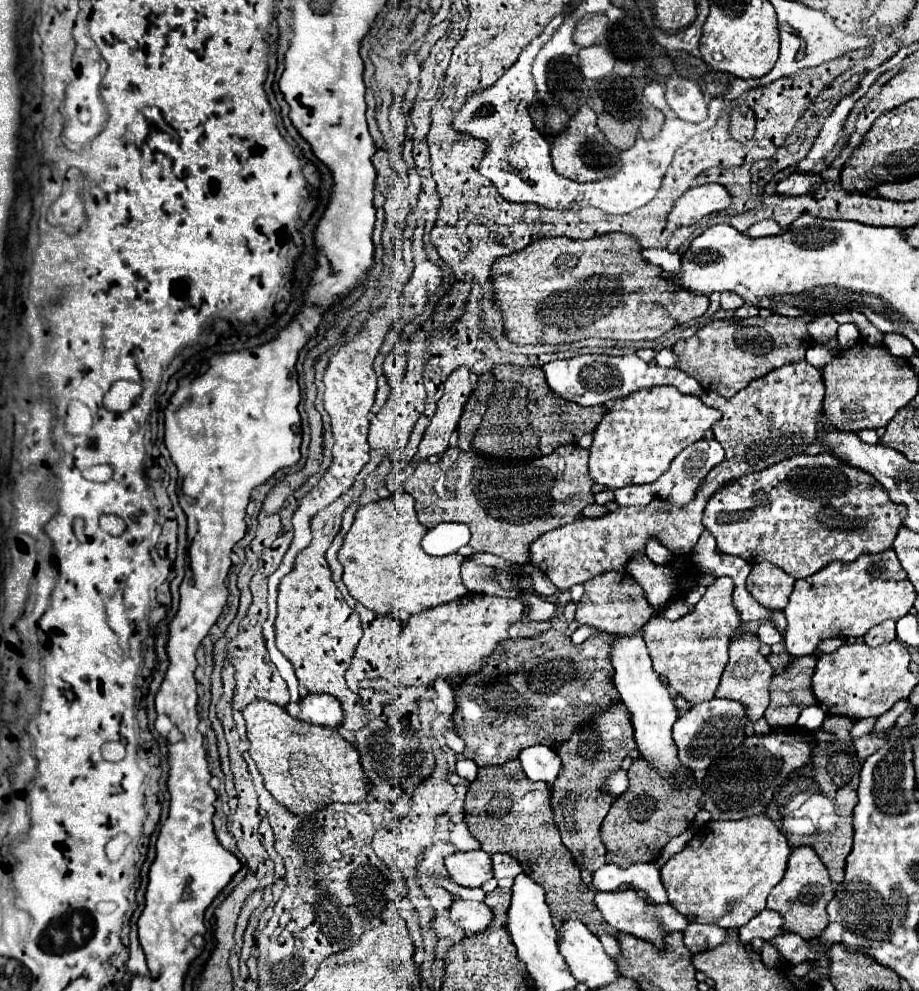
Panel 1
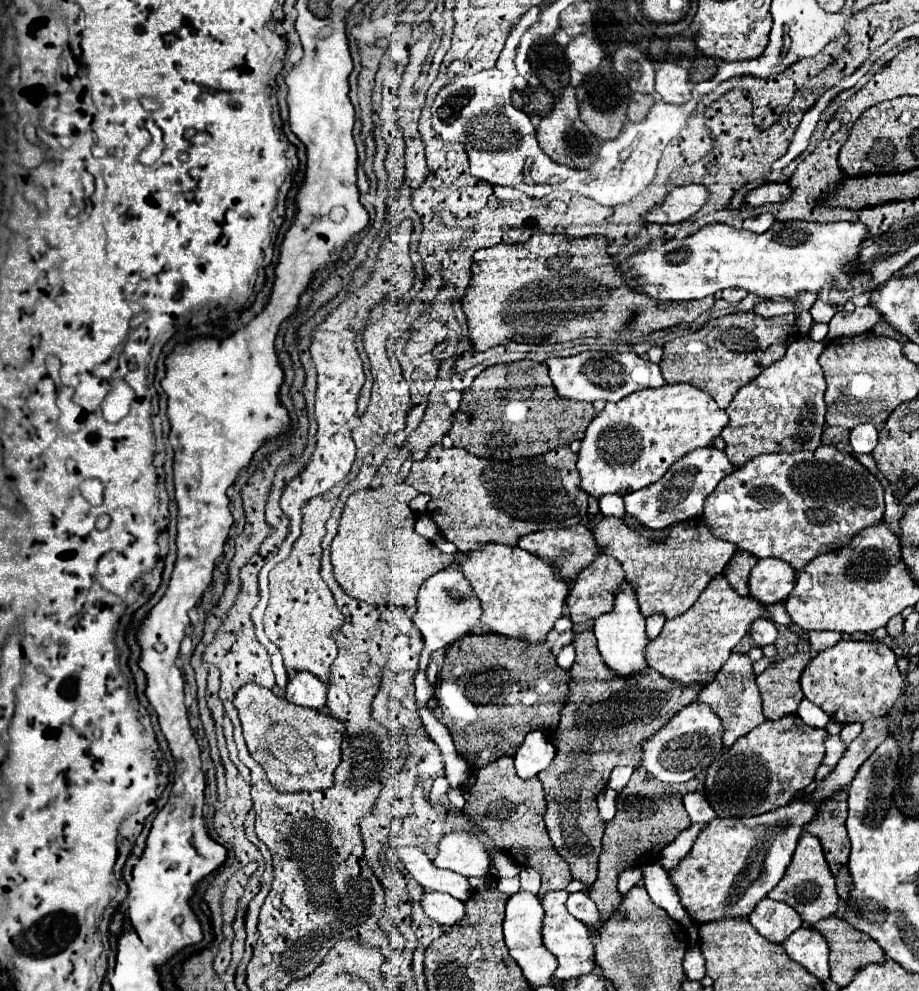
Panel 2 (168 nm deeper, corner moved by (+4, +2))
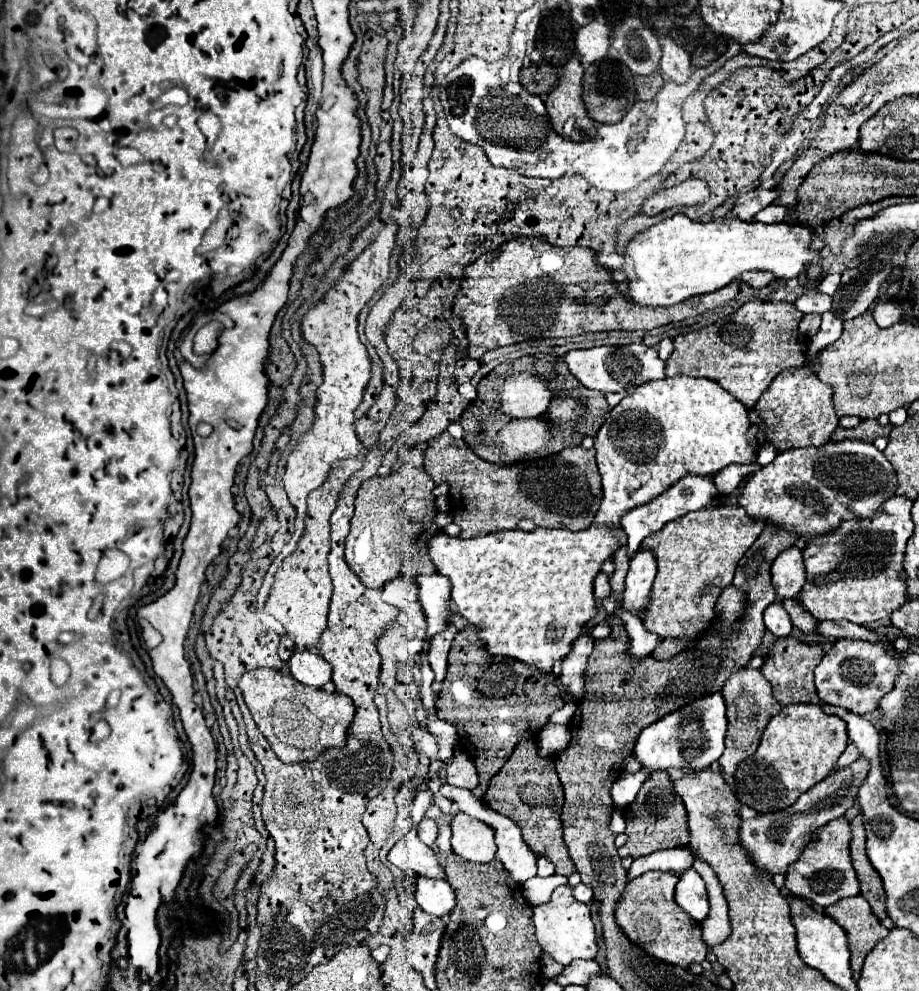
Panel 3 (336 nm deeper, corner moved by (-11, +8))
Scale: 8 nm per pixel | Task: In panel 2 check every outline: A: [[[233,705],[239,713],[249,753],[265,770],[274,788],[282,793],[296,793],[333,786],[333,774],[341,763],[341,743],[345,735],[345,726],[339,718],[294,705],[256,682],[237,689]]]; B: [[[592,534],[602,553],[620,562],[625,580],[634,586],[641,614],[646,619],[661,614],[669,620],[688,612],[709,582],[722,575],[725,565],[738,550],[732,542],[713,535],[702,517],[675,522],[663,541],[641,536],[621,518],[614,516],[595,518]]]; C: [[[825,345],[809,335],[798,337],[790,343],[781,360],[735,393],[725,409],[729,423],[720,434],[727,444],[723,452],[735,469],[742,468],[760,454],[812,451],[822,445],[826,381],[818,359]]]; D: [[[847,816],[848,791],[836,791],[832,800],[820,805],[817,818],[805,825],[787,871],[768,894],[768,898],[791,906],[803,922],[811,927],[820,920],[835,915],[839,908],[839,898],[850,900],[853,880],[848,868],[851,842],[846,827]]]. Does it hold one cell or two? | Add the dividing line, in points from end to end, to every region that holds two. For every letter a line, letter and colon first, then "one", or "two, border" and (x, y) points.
A: one
B: one
C: one
D: two, border (804, 831), (812, 833), (819, 840), (825, 861), (834, 879), (835, 891), (840, 897)

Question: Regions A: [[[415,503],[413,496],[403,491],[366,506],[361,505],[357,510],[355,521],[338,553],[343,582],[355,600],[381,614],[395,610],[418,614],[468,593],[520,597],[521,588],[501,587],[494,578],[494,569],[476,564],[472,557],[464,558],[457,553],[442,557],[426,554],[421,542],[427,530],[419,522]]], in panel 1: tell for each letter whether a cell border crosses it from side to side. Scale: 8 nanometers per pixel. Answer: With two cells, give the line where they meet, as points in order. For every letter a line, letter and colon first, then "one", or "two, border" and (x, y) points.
A: two, border (464, 558), (459, 568), (459, 574), (460, 580), (468, 592)

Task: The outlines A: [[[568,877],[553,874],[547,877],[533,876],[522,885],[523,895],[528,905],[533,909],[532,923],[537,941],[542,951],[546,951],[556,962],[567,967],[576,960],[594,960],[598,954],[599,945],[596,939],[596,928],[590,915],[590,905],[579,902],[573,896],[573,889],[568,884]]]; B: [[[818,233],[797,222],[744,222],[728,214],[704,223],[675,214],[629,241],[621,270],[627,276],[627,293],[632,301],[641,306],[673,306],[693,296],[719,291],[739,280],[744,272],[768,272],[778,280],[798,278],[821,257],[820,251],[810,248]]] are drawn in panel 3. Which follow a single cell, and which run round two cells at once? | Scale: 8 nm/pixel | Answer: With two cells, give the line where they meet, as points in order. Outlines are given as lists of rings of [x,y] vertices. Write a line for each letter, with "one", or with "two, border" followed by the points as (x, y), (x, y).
A: two, border (567, 884), (560, 884), (545, 903), (541, 903), (533, 909)
B: one

